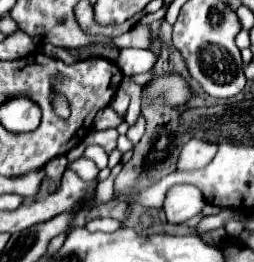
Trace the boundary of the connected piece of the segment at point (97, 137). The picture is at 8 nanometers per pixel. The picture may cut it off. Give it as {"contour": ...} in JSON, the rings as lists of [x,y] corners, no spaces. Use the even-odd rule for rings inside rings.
{"contour":[[[114,128],[110,130],[104,130],[104,132],[98,132],[98,130],[92,130],[84,140],[82,144],[84,146],[102,146],[106,154],[110,154],[112,150],[116,150],[116,138],[118,138],[118,132]]]}

